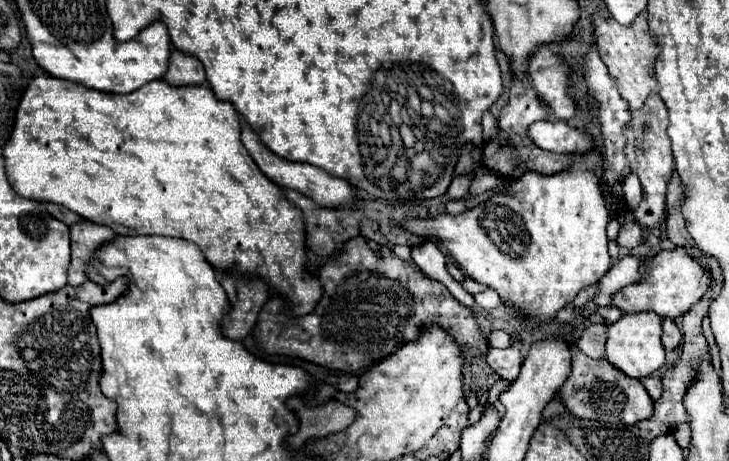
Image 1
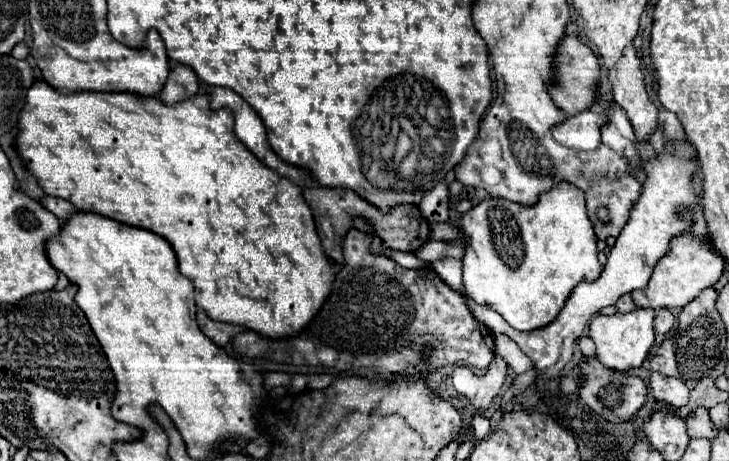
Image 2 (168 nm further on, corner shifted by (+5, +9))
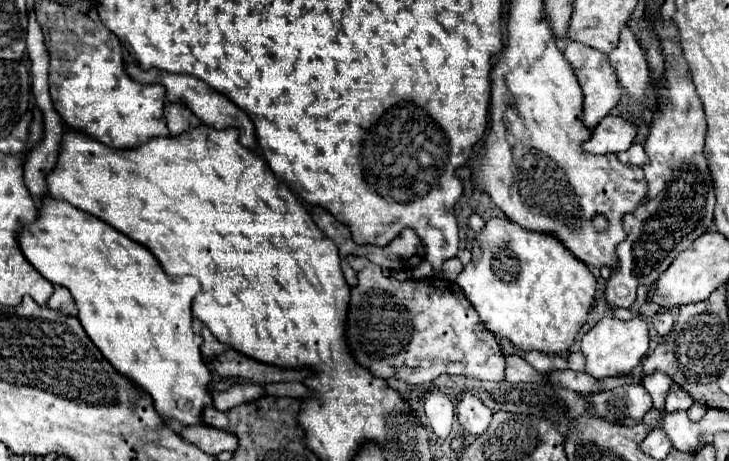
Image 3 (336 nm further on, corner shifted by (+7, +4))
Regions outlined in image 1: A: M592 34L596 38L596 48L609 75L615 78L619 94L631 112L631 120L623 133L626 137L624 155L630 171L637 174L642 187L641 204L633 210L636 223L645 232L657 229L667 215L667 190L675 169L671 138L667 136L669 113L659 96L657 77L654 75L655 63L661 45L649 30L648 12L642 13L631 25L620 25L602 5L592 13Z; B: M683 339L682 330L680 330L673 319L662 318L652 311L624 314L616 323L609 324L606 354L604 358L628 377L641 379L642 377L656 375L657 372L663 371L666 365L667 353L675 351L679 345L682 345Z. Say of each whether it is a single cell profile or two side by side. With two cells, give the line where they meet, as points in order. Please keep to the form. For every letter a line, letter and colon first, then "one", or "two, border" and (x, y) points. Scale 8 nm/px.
A: two, border (656, 91), (639, 108), (631, 112)
B: two, border (663, 318), (660, 338), (666, 353)

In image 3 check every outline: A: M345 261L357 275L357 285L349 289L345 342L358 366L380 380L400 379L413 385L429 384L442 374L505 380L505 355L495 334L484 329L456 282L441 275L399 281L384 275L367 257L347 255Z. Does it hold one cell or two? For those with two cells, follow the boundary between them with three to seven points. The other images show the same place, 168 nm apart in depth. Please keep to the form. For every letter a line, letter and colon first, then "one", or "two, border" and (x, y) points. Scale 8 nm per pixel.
A: one

